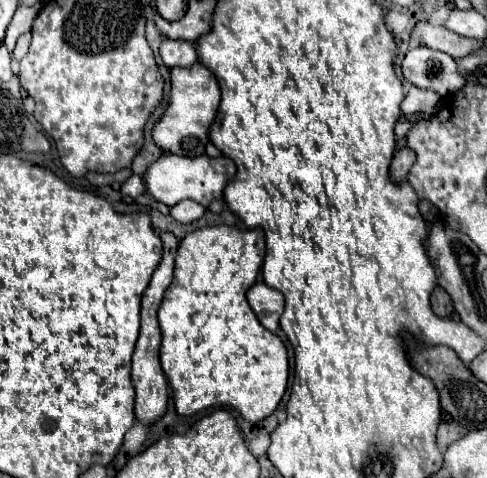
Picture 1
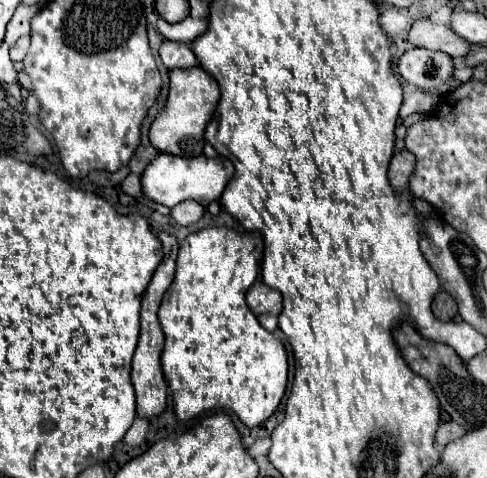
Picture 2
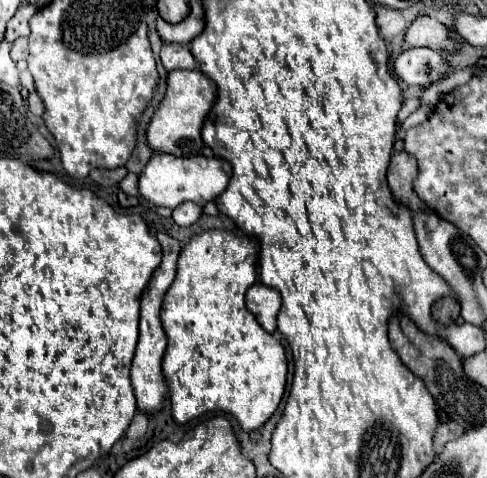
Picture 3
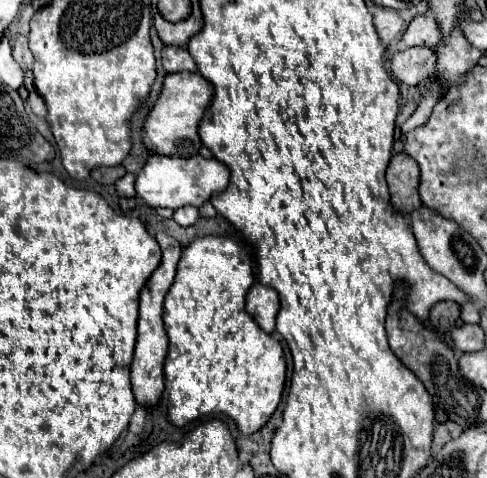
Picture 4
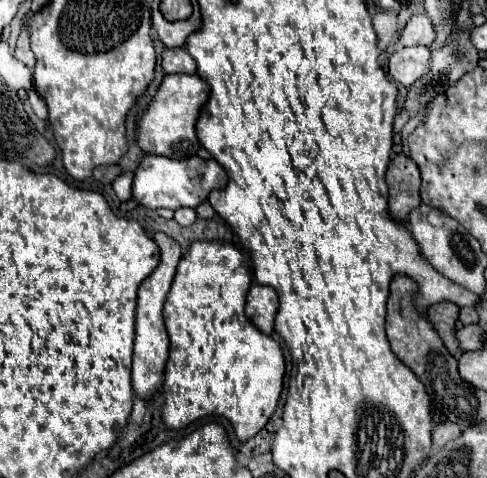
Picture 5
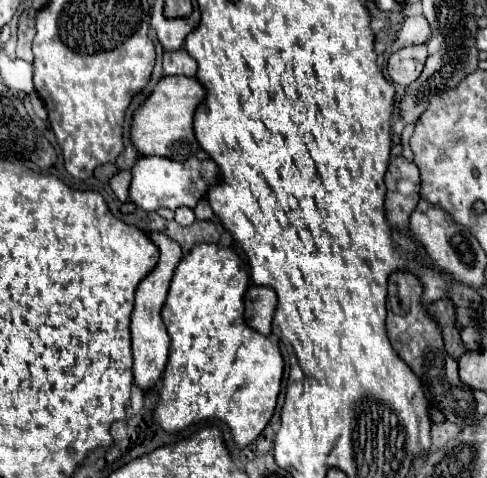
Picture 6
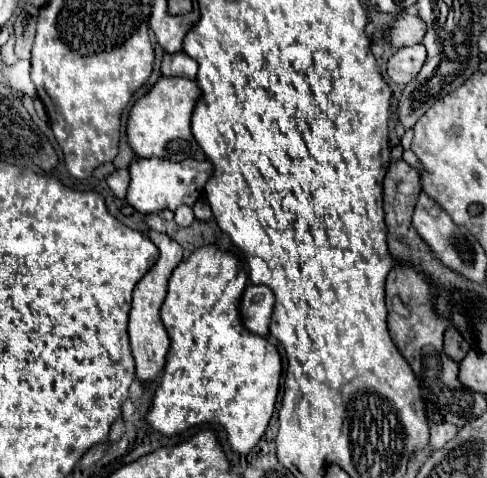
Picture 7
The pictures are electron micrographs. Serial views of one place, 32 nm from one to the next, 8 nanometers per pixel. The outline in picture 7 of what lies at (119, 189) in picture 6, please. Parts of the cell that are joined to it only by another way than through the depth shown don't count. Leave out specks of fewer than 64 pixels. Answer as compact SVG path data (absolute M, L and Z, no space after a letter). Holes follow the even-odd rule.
M116 170L116 172L112 172L112 174L106 178L106 182L108 182L110 190L112 190L120 200L124 200L124 196L126 196L128 180L130 180L128 170Z

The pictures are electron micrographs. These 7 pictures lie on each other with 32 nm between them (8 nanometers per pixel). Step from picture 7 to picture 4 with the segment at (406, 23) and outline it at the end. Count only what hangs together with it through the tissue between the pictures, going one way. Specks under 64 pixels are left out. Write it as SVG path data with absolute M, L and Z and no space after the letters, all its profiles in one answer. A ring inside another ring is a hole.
M424 14L424 16L416 16L408 30L402 36L402 46L428 46L434 48L434 44L442 42L442 28L438 26L438 22Z

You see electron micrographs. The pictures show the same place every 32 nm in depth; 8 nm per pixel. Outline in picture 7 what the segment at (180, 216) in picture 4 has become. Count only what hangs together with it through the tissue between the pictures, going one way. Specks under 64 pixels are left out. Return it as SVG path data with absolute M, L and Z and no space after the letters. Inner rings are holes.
M180 206L180 208L176 210L174 222L176 222L178 226L190 226L190 224L194 222L194 212L192 212L192 208L190 208L190 206Z

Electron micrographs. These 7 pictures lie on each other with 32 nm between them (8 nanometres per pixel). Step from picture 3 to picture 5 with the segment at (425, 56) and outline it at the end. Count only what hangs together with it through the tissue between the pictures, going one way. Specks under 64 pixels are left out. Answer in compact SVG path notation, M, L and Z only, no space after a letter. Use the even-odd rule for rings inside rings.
M410 46L390 56L390 76L402 86L412 86L430 68L430 50L426 46Z

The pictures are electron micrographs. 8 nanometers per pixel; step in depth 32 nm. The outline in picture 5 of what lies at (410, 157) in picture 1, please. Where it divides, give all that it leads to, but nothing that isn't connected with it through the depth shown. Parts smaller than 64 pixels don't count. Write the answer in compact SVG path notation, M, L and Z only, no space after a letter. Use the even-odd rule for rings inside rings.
M406 154L394 156L386 172L386 184L390 188L390 214L396 220L406 220L420 206L420 172L416 162Z

